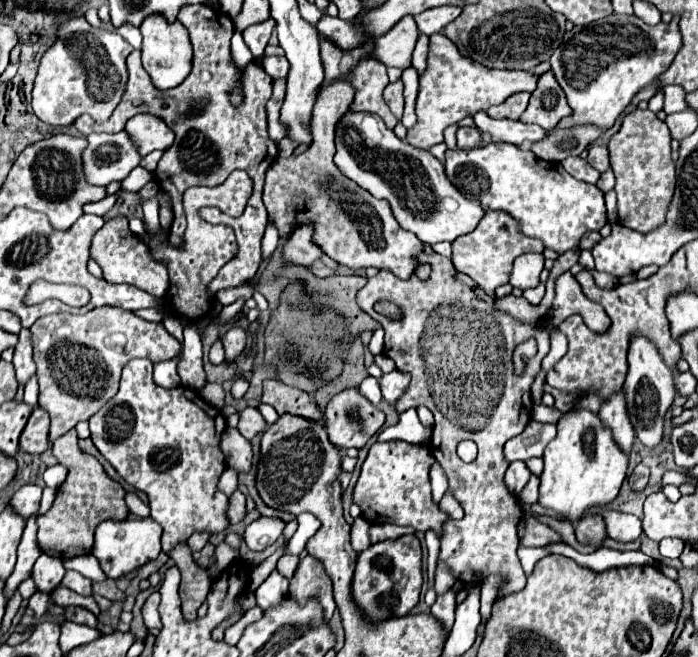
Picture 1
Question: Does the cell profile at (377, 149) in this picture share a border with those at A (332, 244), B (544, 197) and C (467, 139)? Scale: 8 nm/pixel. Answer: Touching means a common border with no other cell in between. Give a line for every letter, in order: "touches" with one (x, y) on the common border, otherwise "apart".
A: touches (366, 189)
B: touches (461, 190)
C: apart

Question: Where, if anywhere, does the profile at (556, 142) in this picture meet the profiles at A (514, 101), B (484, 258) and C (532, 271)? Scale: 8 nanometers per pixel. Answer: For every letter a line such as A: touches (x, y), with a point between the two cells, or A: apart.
A: apart
B: apart
C: apart

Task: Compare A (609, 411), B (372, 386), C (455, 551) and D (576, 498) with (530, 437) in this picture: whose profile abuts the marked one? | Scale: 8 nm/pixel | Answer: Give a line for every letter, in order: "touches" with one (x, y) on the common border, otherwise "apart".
A: apart
B: apart
C: touches (510, 439)
D: touches (550, 441)

